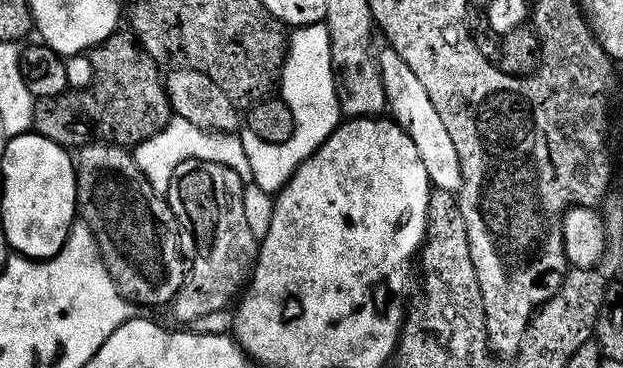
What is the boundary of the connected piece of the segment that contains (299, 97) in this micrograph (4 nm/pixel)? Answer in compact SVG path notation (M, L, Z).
M326 25L301 26L290 35L289 45L285 53L289 56L291 66L287 66L287 98L291 98L291 106L295 106L295 114L299 117L299 134L295 134L295 142L283 146L283 150L263 150L258 146L255 154L249 155L249 168L253 168L253 183L260 186L269 195L278 195L299 166L312 158L319 149L328 145L333 132L338 130L345 115L339 103L339 93L333 72L333 56L331 55L331 37Z

